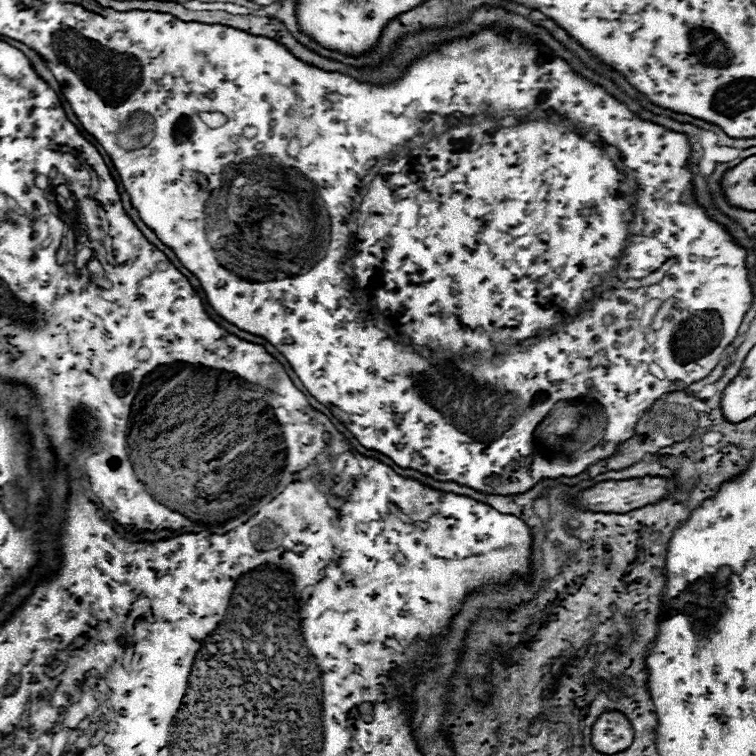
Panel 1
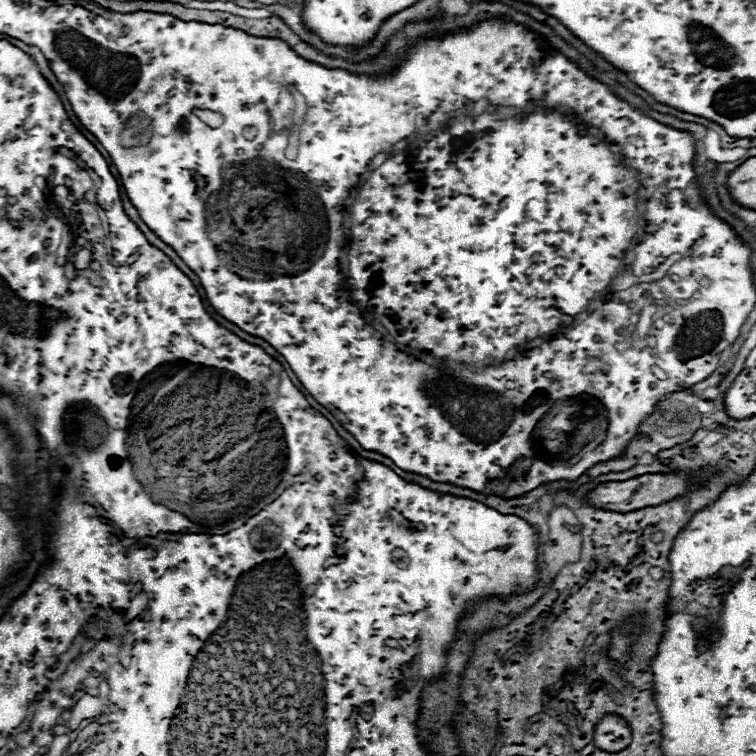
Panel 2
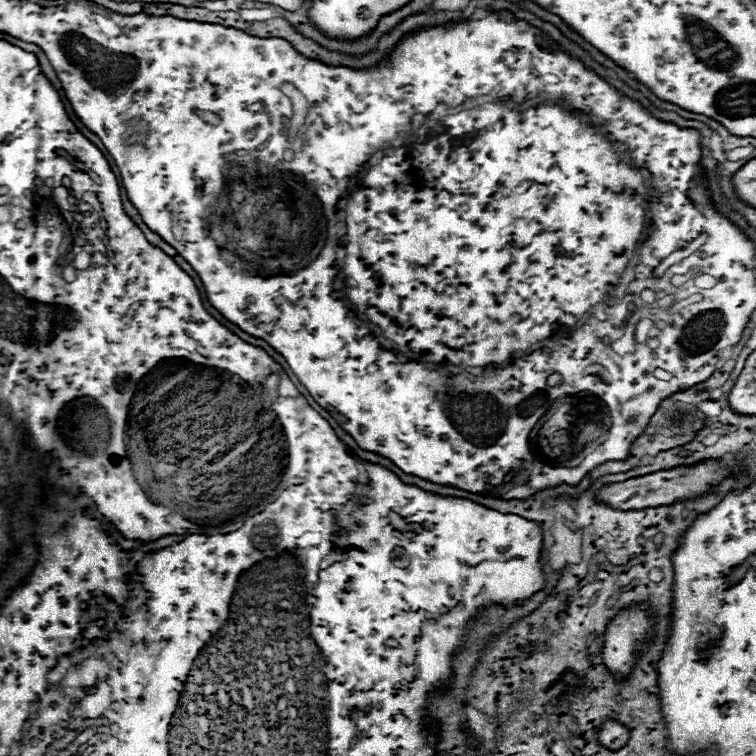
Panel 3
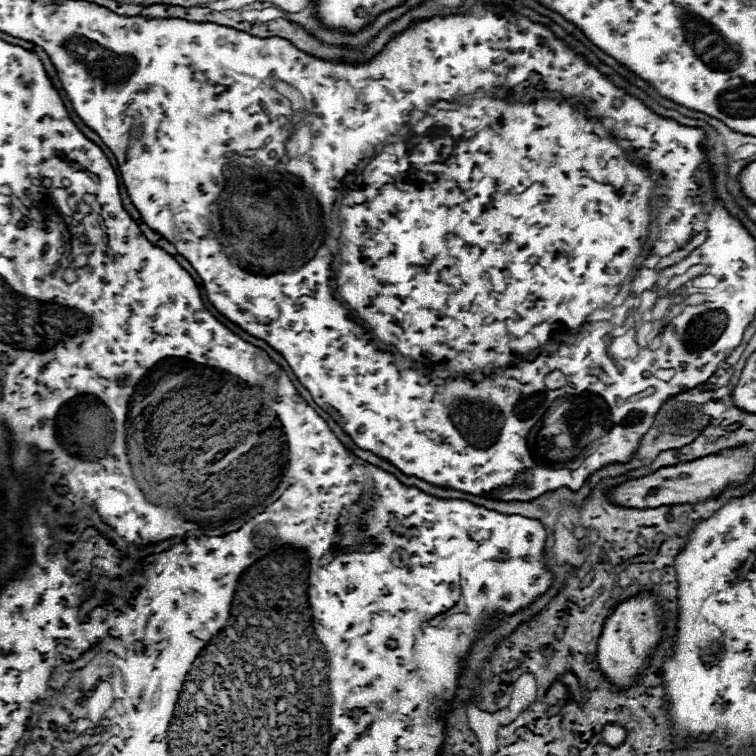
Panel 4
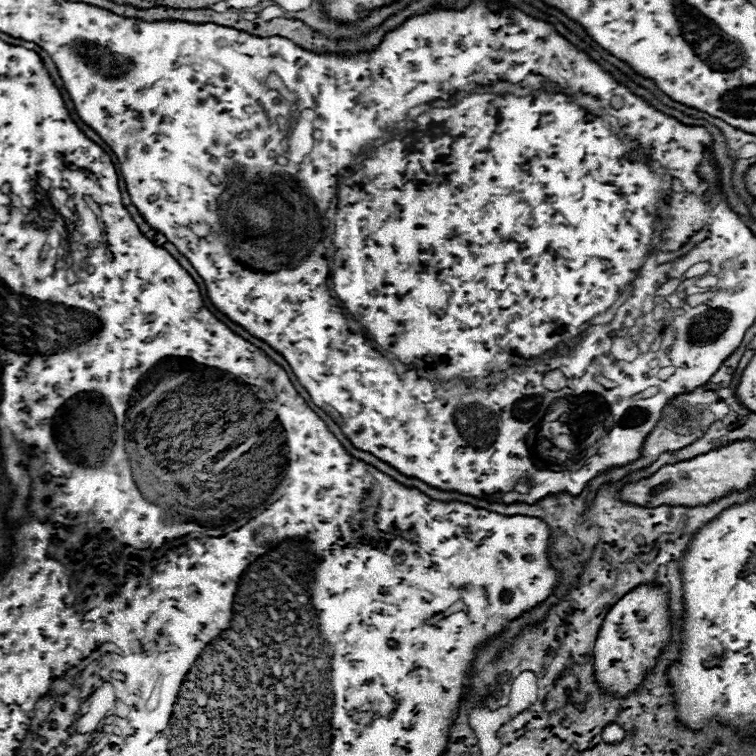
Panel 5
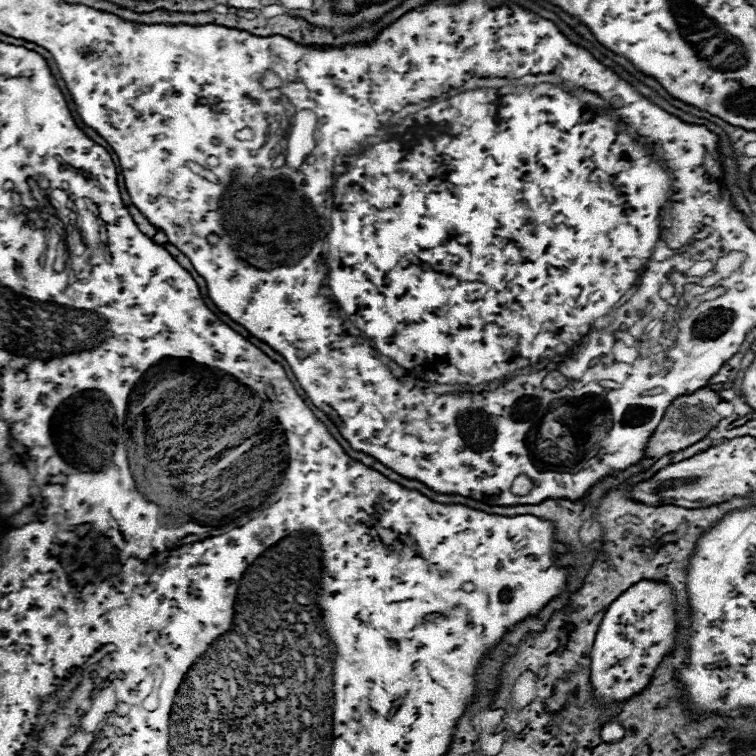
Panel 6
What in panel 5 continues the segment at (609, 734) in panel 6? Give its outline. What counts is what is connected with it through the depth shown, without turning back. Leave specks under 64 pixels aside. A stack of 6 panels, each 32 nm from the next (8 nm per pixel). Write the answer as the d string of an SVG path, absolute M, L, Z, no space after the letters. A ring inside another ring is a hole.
M612 722L604 726L601 736L605 743L616 744L624 739L626 732L624 732L622 726L619 726L616 722Z

